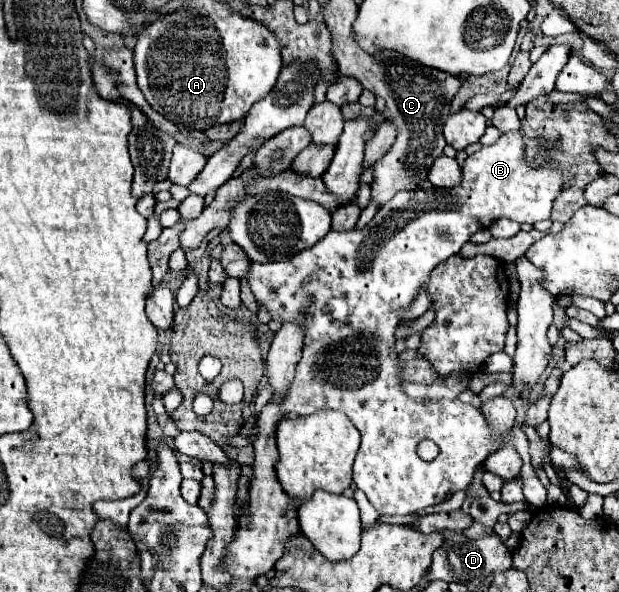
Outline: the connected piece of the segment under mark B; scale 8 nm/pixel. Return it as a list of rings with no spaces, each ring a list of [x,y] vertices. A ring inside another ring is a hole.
[[[513,131],[503,135],[495,145],[483,147],[481,151],[467,157],[463,165],[463,181],[453,189],[417,189],[401,191],[387,205],[383,205],[371,223],[357,231],[331,231],[317,245],[297,253],[289,261],[277,263],[251,263],[243,281],[247,281],[255,299],[269,311],[271,317],[299,321],[305,325],[303,355],[297,365],[289,395],[281,403],[285,413],[295,411],[297,415],[313,415],[321,409],[343,411],[357,431],[361,433],[360,448],[353,464],[353,482],[367,495],[379,515],[409,515],[425,507],[443,503],[449,495],[467,489],[477,467],[497,451],[503,443],[511,443],[521,459],[521,477],[525,481],[525,501],[543,507],[547,491],[537,479],[529,463],[529,443],[521,429],[511,429],[507,435],[497,439],[487,427],[485,417],[473,405],[465,405],[459,399],[443,399],[423,403],[407,397],[401,391],[399,357],[395,353],[395,329],[399,327],[399,315],[409,309],[411,301],[419,295],[421,287],[429,281],[429,273],[435,265],[459,253],[469,237],[491,225],[501,217],[509,217],[517,223],[535,223],[549,219],[551,205],[561,191],[561,173],[553,165],[531,169],[523,157],[521,133]],[[439,229],[449,235],[439,235]],[[423,439],[431,439],[439,445],[439,455],[433,461],[423,461],[417,455],[417,445]]]

